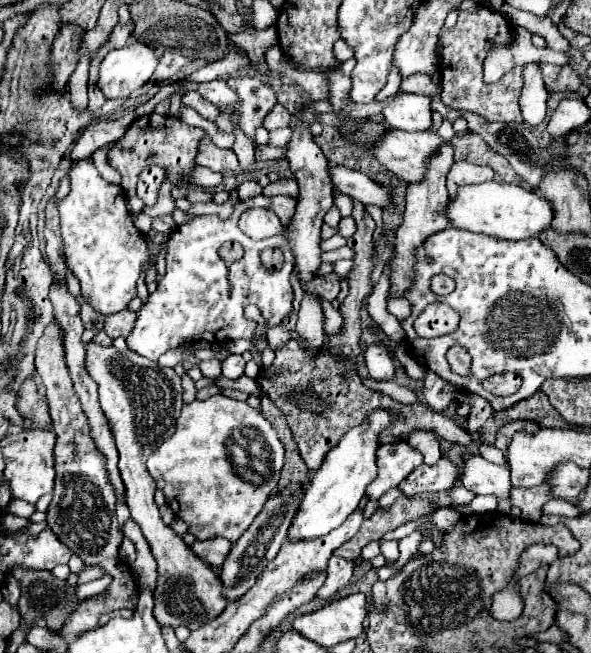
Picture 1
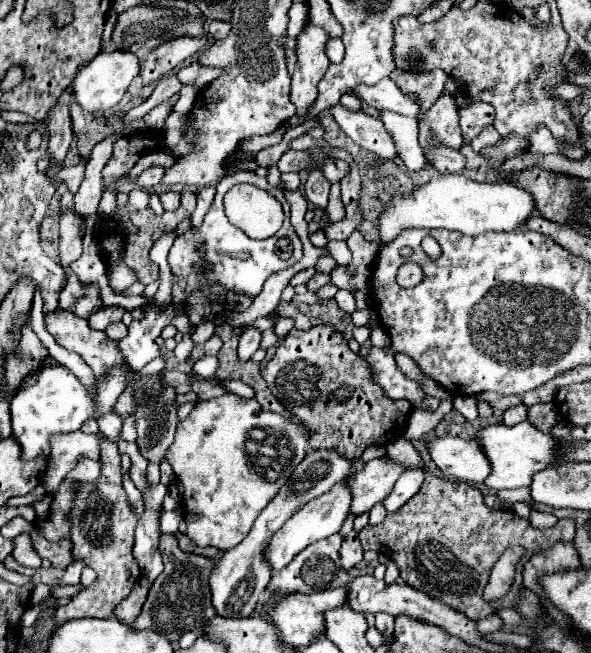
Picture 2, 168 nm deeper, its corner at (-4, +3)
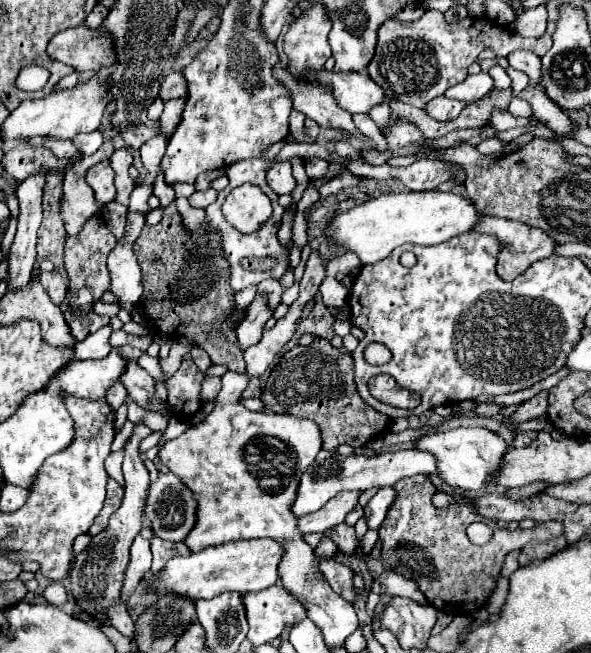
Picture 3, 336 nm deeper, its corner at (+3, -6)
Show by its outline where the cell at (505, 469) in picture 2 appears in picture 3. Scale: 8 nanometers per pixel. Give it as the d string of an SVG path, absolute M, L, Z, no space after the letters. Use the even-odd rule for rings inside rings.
M455 428L455 430L445 430L445 432L435 432L431 436L423 436L417 442L417 448L433 452L437 456L439 478L445 484L455 486L459 490L467 490L467 492L481 492L487 488L489 482L493 482L493 476L499 470L509 446L499 434L487 428Z

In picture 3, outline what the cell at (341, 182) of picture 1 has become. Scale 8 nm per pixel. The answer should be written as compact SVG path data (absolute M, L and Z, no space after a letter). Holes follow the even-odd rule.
M319 158L305 160L303 166L305 166L305 172L309 178L325 178L329 172L329 164L325 160L319 160Z

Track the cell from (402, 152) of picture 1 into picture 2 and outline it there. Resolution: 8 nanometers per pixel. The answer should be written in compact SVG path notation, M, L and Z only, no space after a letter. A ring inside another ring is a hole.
M336 103L330 107L330 113L334 121L340 125L340 129L354 139L360 147L376 153L382 159L394 159L398 151L394 149L392 137L386 133L384 123L380 119L374 119L366 115L364 111L350 111L342 103Z

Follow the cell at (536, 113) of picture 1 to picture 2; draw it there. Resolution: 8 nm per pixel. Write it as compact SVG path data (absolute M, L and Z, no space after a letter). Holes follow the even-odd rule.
M540 127L538 131L532 133L528 151L532 151L532 153L542 153L542 155L546 155L546 153L556 153L556 155L560 155L560 153L564 151L564 147L566 147L566 145L562 145L546 127Z

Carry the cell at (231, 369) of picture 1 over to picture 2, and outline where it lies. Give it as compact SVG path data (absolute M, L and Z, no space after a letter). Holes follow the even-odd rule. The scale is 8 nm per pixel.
M246 327L238 345L240 361L248 361L254 355L254 351L260 347L260 341L262 341L262 331L256 327Z

